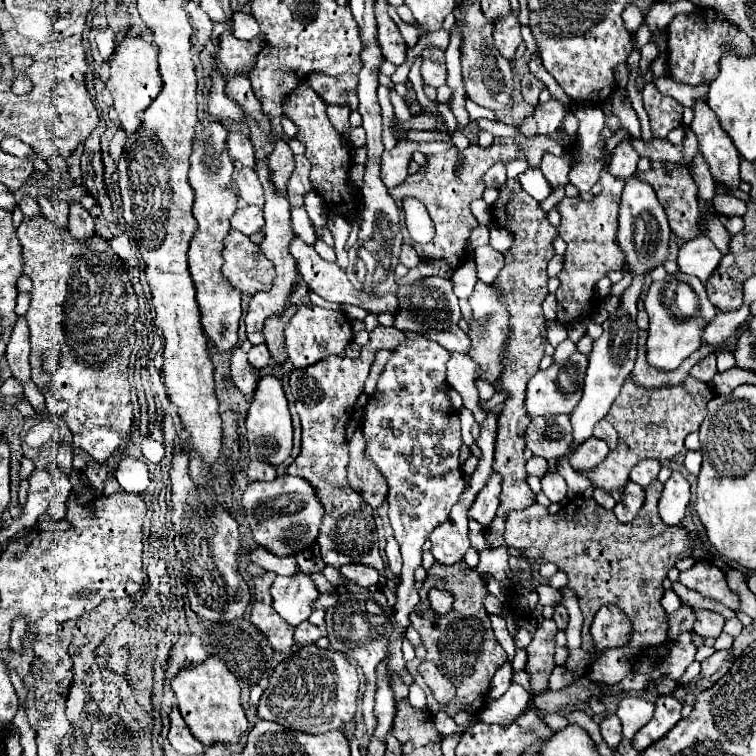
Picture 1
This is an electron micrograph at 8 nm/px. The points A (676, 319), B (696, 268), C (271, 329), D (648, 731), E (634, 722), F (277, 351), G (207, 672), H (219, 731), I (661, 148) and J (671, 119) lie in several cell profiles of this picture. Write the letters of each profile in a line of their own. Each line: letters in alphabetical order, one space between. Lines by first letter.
A
B
C F
D
E
G H
I
J

